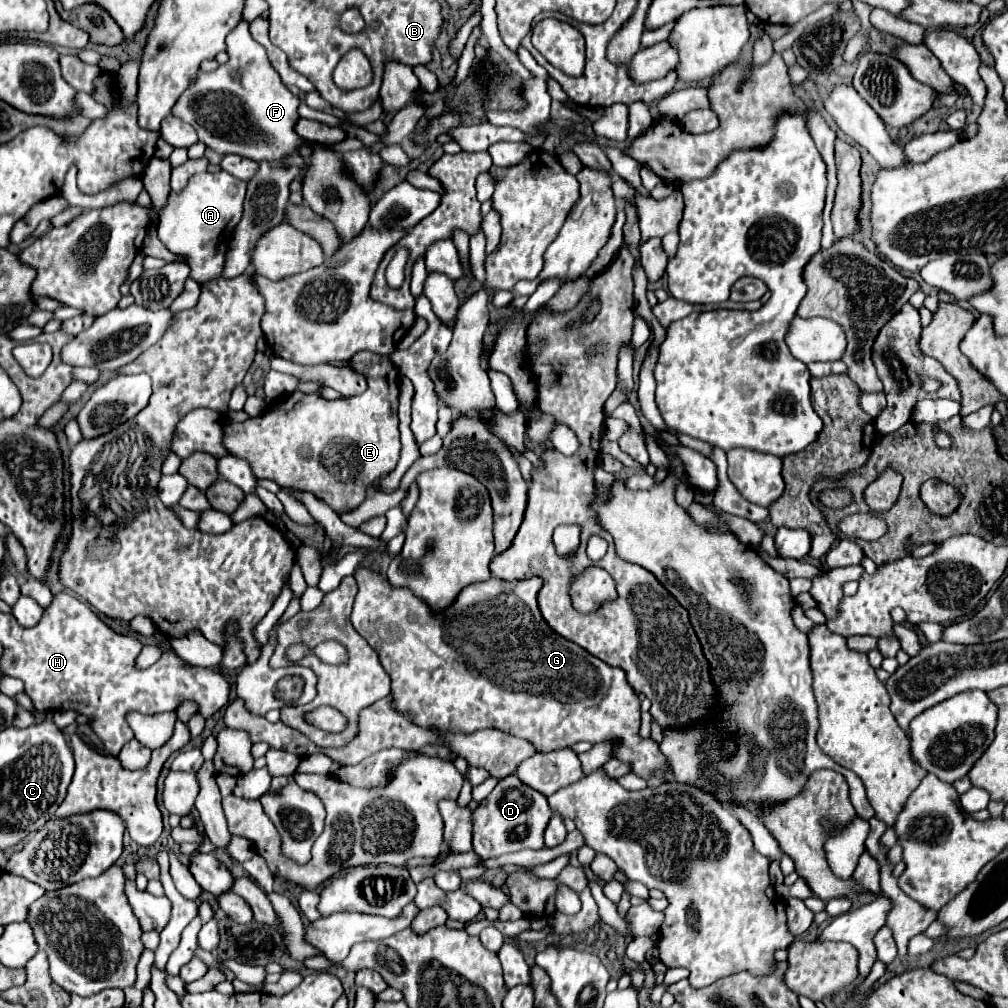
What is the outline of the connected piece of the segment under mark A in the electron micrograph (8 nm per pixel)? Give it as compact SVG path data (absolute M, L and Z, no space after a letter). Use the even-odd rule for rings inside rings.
M224 170L216 174L196 174L180 194L170 192L168 204L160 212L158 238L172 254L184 258L184 262L192 270L190 278L198 284L214 280L222 274L232 232L242 218L244 196L246 182L234 178Z

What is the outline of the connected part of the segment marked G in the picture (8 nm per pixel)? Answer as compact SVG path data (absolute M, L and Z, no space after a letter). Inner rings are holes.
M356 568L354 570L354 578L358 582L358 594L356 594L356 602L354 602L354 610L350 614L350 622L356 628L356 632L360 636L364 636L380 654L380 662L384 666L384 670L390 674L392 678L392 706L408 716L414 724L428 728L428 730L436 730L440 734L450 734L450 732L464 732L464 734L472 734L476 730L482 728L498 728L502 732L514 734L518 738L524 738L528 742L532 742L536 746L538 752L552 752L552 750L560 750L560 748L568 748L576 742L590 742L590 744L598 744L598 742L610 742L612 744L612 758L618 758L620 762L628 762L630 770L638 774L640 778L648 780L656 770L666 770L664 772L664 780L670 782L674 780L672 768L668 764L668 758L660 752L658 744L652 738L642 738L640 736L640 700L636 696L636 692L632 690L632 686L626 680L626 674L622 668L616 666L608 666L606 662L594 658L590 652L586 652L584 648L568 642L566 638L554 634L550 630L550 626L544 622L544 618L540 616L538 610L538 590L542 586L540 578L528 578L528 580L514 580L514 582L506 582L506 580L498 580L498 578L490 578L488 582L478 582L478 584L470 584L466 586L456 600L446 608L446 610L430 610L428 604L424 604L420 598L416 598L412 594L412 590L406 588L396 588L392 586L386 578L382 578L380 572L374 572L370 568Z

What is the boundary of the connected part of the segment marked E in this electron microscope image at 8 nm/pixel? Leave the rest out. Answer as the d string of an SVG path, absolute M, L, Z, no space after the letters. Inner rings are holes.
M360 352L352 358L352 368L356 368L360 374L366 376L368 380L368 388L366 392L358 394L358 396L352 396L352 398L340 398L340 400L324 400L324 402L318 402L318 395L304 394L304 392L292 392L288 394L284 399L281 398L278 402L270 404L258 418L254 420L246 420L246 422L240 423L227 423L226 424L226 448L232 450L232 454L240 456L240 458L246 458L254 472L260 476L260 478L268 478L272 482L276 482L278 486L296 486L300 490L306 490L306 492L312 492L316 498L320 498L322 502L326 502L328 506L332 506L336 512L350 512L350 510L356 510L364 498L366 498L366 492L368 488L384 474L392 472L398 464L398 458L400 458L400 434L398 434L398 412L396 412L396 406L394 402L398 402L398 370L394 368L394 364L388 360L388 356L378 356L378 354L372 354L372 352ZM285 403L290 403L288 410L285 410Z

